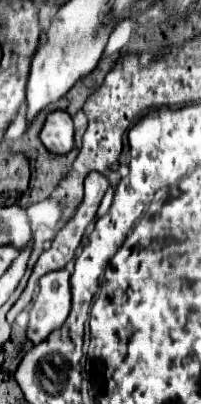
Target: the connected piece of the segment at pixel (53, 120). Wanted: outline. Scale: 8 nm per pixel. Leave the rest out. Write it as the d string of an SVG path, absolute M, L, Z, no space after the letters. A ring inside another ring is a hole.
M66 111L48 113L40 131L40 141L54 155L66 155L74 147L74 125Z

